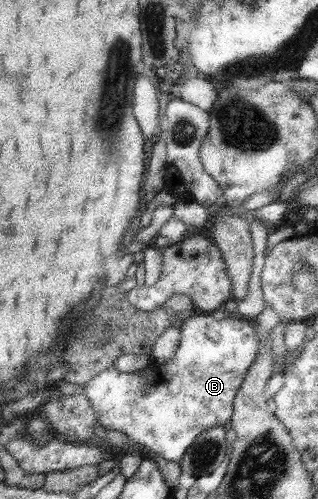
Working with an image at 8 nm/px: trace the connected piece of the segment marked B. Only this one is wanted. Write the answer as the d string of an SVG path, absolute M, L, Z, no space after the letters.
M202 313L201 315L195 315L194 317L188 317L179 327L179 340L174 356L165 364L159 365L151 362L150 366L146 370L141 369L140 371L133 373L120 373L116 371L111 364L107 369L94 375L94 377L88 381L88 384L84 384L82 395L84 395L84 397L86 397L86 401L90 403L90 409L96 413L96 421L98 421L105 430L118 431L118 433L122 433L126 439L132 441L134 444L137 443L142 445L143 448L146 448L150 453L154 453L154 455L159 456L162 460L166 459L166 461L178 462L179 459L182 458L184 451L188 448L188 445L191 445L192 441L194 441L202 431L205 431L205 429L212 426L227 427L232 413L232 403L236 395L236 391L240 388L244 374L246 374L246 371L250 368L250 364L256 357L258 344L259 339L258 336L256 336L256 330L246 320L239 320L230 316L216 320L209 315L209 313Z

